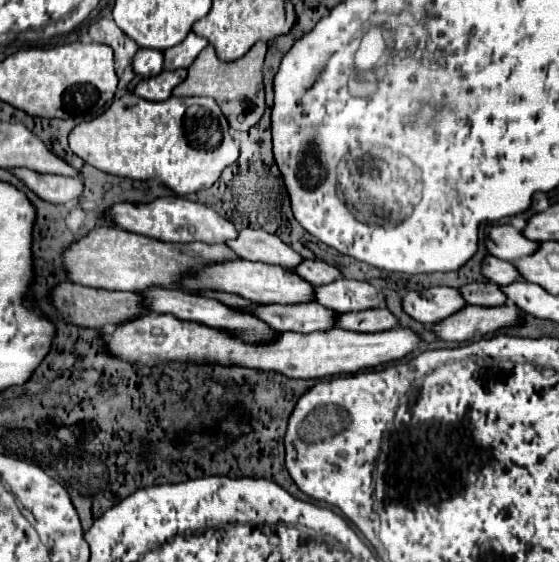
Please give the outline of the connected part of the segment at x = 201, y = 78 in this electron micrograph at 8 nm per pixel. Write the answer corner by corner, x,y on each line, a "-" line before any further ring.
257,42
243,58
235,62
221,62
215,56
215,50
211,46
197,56
197,60
189,66
187,78
173,90
173,96
209,96
213,98
221,112
225,114
227,122
235,130
249,130
259,122
259,118
265,112
265,90
263,90
263,58
267,52
265,42

